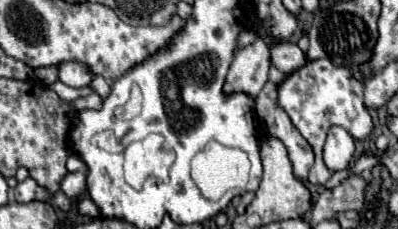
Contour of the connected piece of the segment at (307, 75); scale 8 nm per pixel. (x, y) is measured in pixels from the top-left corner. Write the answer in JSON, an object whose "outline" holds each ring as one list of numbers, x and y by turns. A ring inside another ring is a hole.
{"outline":[[327,59,307,61,301,69,293,71,287,81,279,85,279,105,287,111,293,125,315,151,315,165,309,171,309,181,313,185,325,185,331,177,331,171,323,163,323,143,331,125,345,127,357,139,365,139,373,131,371,115,363,105,363,83,353,79,349,69,335,67]]}

